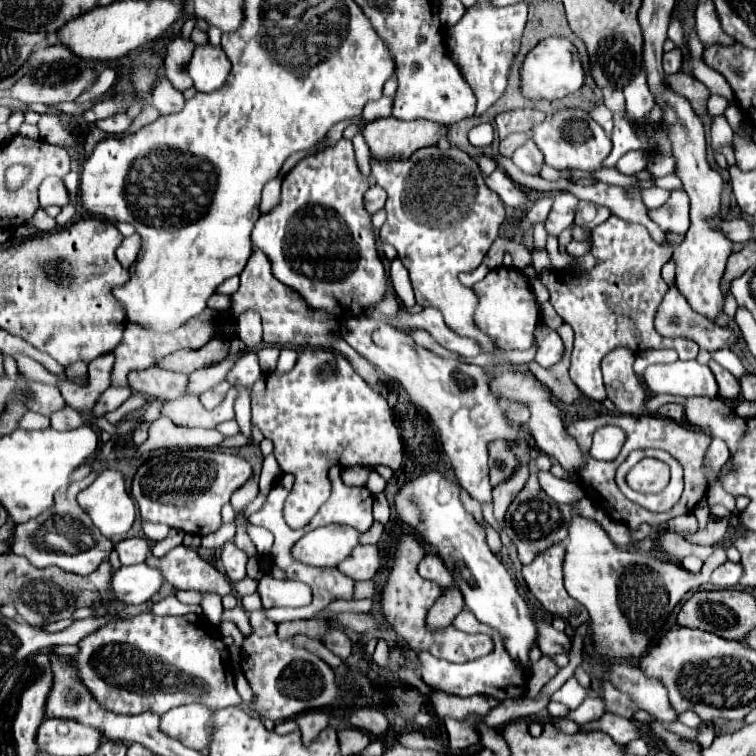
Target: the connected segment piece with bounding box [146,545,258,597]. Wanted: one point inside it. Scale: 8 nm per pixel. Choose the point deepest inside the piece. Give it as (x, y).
(182, 567)

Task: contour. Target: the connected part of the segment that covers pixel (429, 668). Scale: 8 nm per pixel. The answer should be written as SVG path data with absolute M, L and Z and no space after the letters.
M462 611L454 623L454 627L458 627L460 631L466 633L486 633L492 637L494 641L494 651L490 655L472 659L464 665L452 665L448 661L440 661L436 657L432 657L430 653L418 653L420 659L420 667L422 667L422 679L426 685L430 685L432 689L440 689L452 695L462 695L462 697L470 697L470 695L492 695L500 701L510 699L510 697L520 697L524 695L524 683L526 683L526 673L522 667L516 667L510 659L510 655L506 655L506 649L502 649L502 635L498 635L498 631L494 631L492 627L486 627L484 623L480 623L474 613L470 611Z

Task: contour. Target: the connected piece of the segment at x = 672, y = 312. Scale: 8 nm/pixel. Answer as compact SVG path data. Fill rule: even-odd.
M674 287L668 289L656 311L654 329L664 337L692 339L700 345L700 349L710 353L722 347L730 347L736 341L728 329L692 311L690 305L686 305L686 299L682 299Z

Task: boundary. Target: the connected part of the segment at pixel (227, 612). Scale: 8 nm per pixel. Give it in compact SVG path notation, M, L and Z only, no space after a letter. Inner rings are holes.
M236 605L234 609L224 609L222 621L232 621L234 625L238 625L238 629L240 629L244 635L248 635L248 633L252 631L250 621L248 621L248 615L246 615L244 607L240 607L240 605Z

